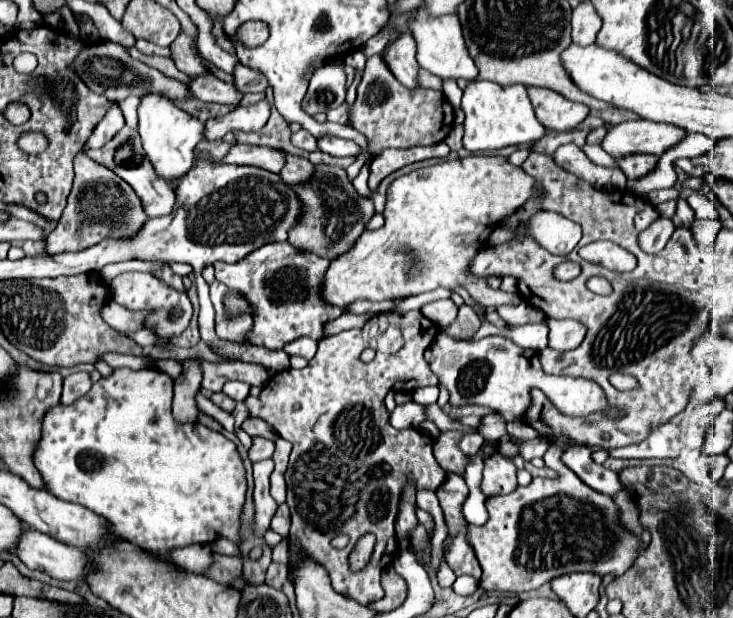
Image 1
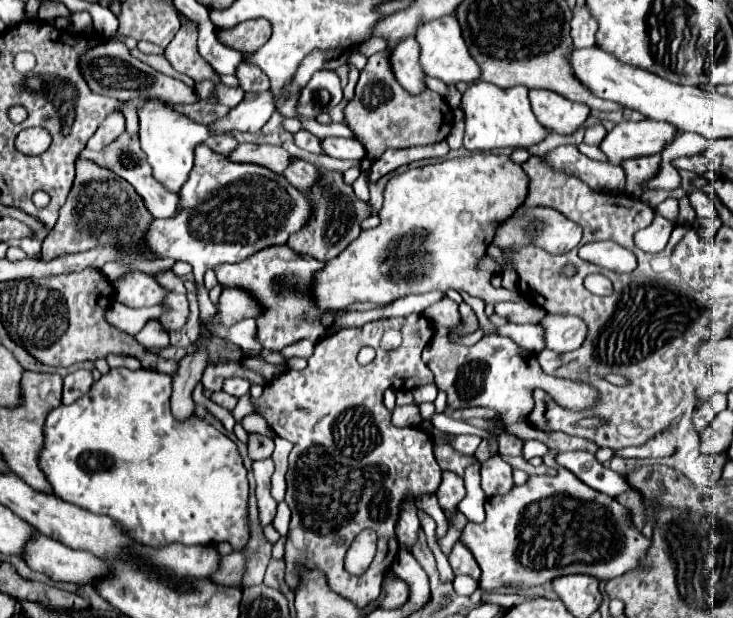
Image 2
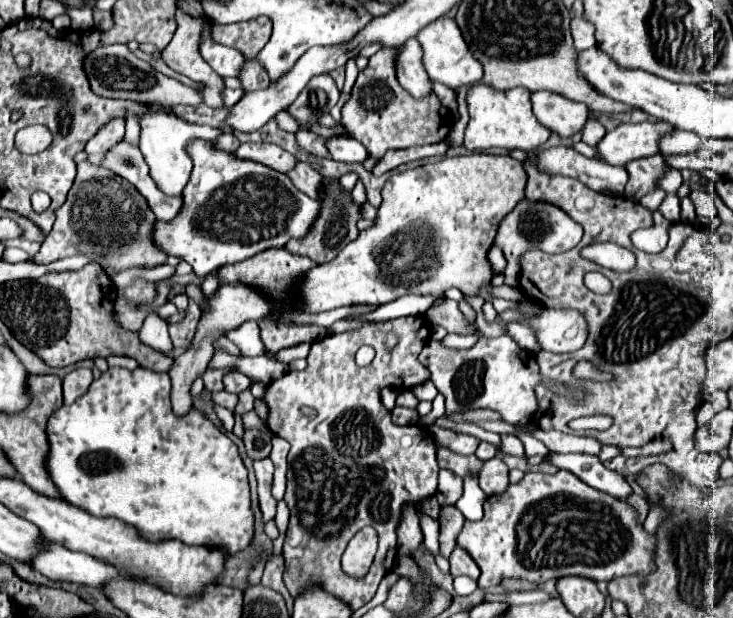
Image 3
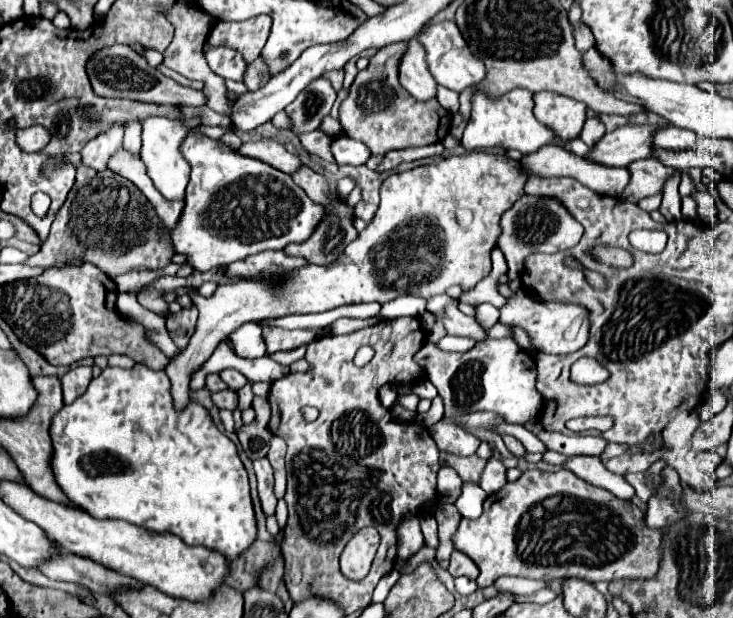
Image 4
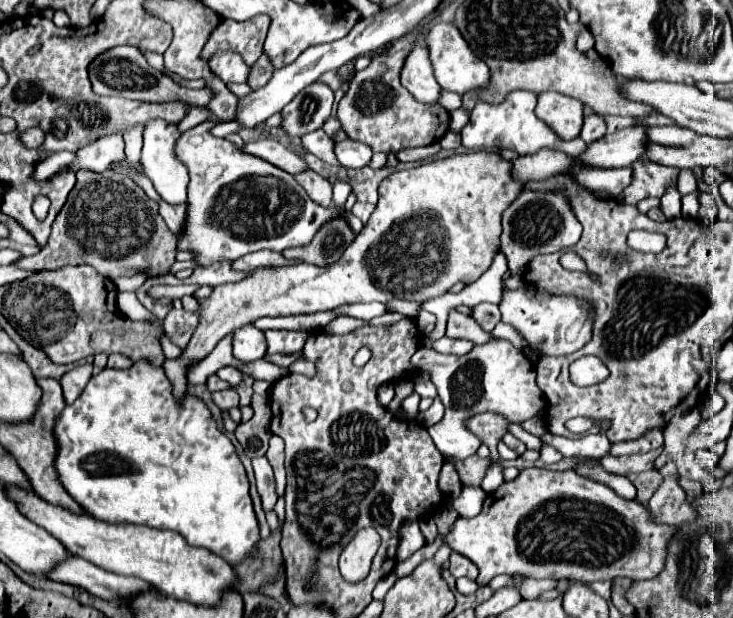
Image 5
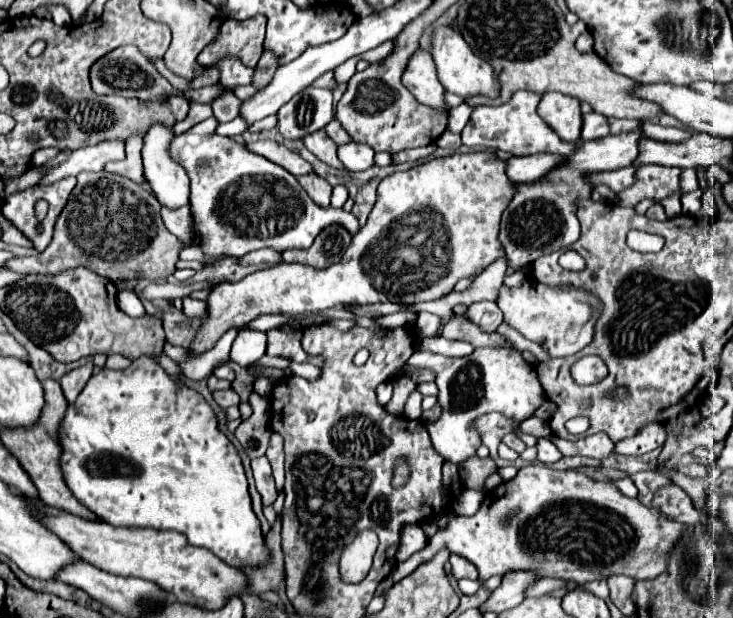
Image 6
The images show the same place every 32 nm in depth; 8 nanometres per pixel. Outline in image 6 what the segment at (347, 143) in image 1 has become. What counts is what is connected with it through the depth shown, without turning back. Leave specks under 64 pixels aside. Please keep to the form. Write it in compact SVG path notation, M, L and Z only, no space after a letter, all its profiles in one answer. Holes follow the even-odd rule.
M358 142L338 146L338 156L350 172L364 172L364 170L372 168L374 166L374 154L376 152L372 148L368 148L366 144L358 144Z

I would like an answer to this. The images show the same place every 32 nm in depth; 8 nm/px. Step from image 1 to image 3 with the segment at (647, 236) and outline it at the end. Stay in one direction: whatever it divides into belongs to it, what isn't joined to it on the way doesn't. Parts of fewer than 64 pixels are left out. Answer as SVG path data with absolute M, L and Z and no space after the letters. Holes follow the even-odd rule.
M654 212L654 225L647 230L639 230L632 233L631 241L638 250L644 252L662 252L662 248L667 245L669 234L668 230L671 222L666 220L660 212Z

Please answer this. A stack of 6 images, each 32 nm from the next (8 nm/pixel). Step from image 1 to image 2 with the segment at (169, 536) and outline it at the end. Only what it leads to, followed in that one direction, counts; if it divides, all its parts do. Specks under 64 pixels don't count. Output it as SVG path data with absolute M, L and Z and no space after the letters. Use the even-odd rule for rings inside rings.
M110 368L108 374L104 374L100 380L96 380L88 394L84 394L80 400L76 400L70 406L54 408L54 412L46 418L44 426L44 452L40 454L40 468L44 470L48 482L54 488L54 494L70 504L76 504L84 510L90 510L92 514L110 516L122 528L126 528L134 540L144 542L148 546L164 546L170 542L180 544L202 544L202 546L214 546L220 542L228 542L234 550L242 550L248 544L250 538L250 518L248 518L248 480L246 480L246 468L242 464L242 458L238 454L236 444L226 438L220 430L216 430L212 424L208 424L204 418L192 414L186 420L176 420L170 412L170 392L172 382L168 374L152 372L146 368L140 370L128 370L128 368Z

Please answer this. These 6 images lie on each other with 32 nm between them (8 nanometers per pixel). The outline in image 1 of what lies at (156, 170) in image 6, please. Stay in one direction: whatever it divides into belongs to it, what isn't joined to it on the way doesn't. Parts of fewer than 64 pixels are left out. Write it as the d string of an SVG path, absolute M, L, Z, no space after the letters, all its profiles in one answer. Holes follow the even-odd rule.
M142 96L138 106L138 120L140 120L140 138L142 148L152 162L156 174L168 182L170 188L176 190L180 180L188 174L194 164L194 148L198 142L204 140L204 124L198 122L194 116L186 114L184 110L176 108L174 102L162 96Z

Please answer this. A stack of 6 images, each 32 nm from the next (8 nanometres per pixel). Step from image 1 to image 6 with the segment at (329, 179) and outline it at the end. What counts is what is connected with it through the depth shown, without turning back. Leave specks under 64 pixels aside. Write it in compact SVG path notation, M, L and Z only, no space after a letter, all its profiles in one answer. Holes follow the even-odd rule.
M330 226L320 232L320 236L314 240L312 248L308 250L288 250L282 252L282 260L286 264L308 264L312 268L328 268L344 256L352 236L340 228L340 226Z

